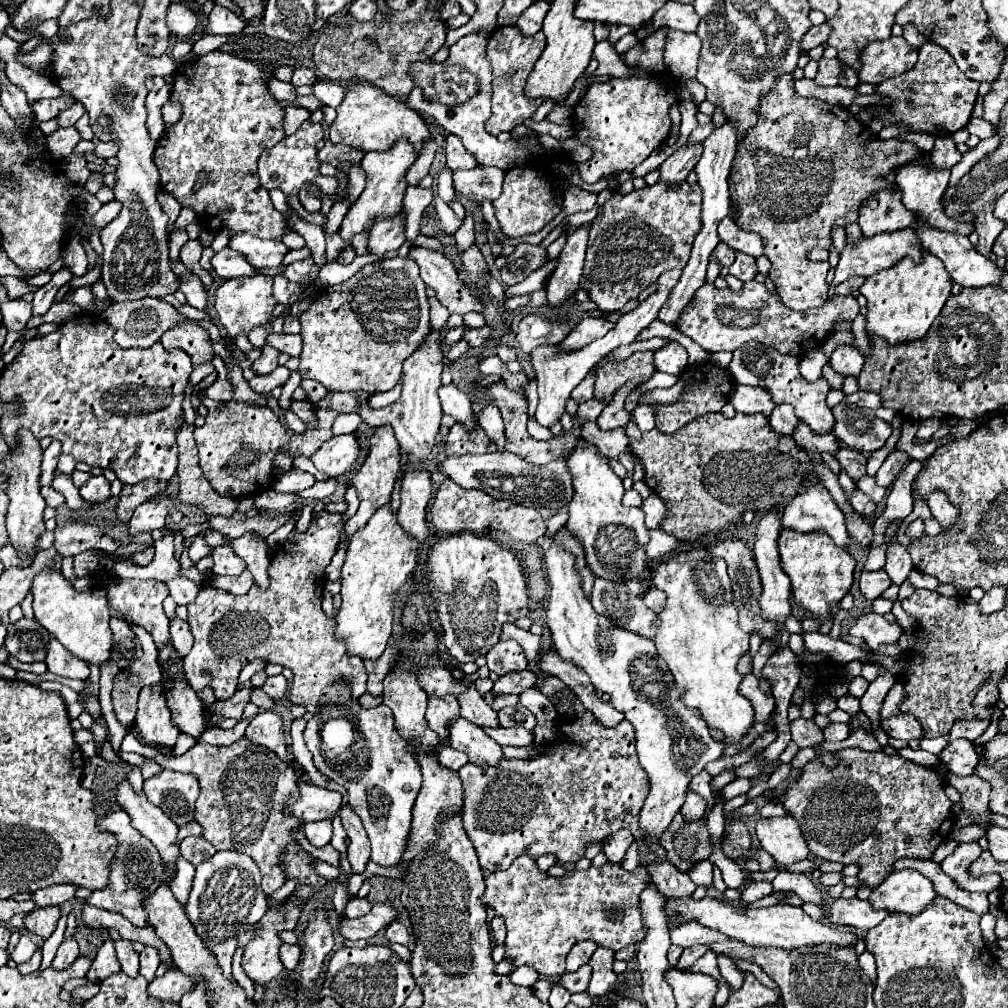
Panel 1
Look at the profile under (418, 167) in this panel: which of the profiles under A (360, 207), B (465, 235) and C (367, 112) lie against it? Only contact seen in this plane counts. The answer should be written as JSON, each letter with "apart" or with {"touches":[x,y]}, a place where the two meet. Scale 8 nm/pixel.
{"A":{"touches":[407,171]},"B":"apart","C":{"touches":[423,147]}}

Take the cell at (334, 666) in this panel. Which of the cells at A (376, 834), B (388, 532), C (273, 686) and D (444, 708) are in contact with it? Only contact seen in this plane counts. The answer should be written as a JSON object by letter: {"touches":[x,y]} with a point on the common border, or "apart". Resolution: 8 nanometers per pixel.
{"A":{"touches":[331,686]},"B":{"touches":[344,643]},"C":{"touches":[287,691]},"D":"apart"}

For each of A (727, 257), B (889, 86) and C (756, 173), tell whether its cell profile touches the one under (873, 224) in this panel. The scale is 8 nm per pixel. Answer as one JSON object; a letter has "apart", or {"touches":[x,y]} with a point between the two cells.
{"A":"apart","B":"apart","C":{"touches":[870,198]}}

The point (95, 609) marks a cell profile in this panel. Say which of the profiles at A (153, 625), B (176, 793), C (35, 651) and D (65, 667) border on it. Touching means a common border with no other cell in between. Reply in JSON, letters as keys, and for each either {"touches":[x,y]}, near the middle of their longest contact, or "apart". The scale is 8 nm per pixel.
{"A":{"touches":[106,596]},"B":"apart","C":{"touches":[43,626]},"D":{"touches":[69,651]}}

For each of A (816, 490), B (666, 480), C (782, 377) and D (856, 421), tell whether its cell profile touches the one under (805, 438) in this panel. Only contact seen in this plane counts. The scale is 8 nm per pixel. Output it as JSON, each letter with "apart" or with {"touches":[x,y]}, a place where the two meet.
{"A":"apart","B":{"touches":[801,446]},"C":{"touches":[812,428]},"D":{"touches":[837,438]}}

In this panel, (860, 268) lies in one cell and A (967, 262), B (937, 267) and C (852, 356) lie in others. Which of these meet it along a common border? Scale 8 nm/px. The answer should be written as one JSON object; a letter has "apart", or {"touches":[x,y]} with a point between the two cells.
{"A":{"touches":[919,239]},"B":{"touches":[898,262]},"C":"apart"}

